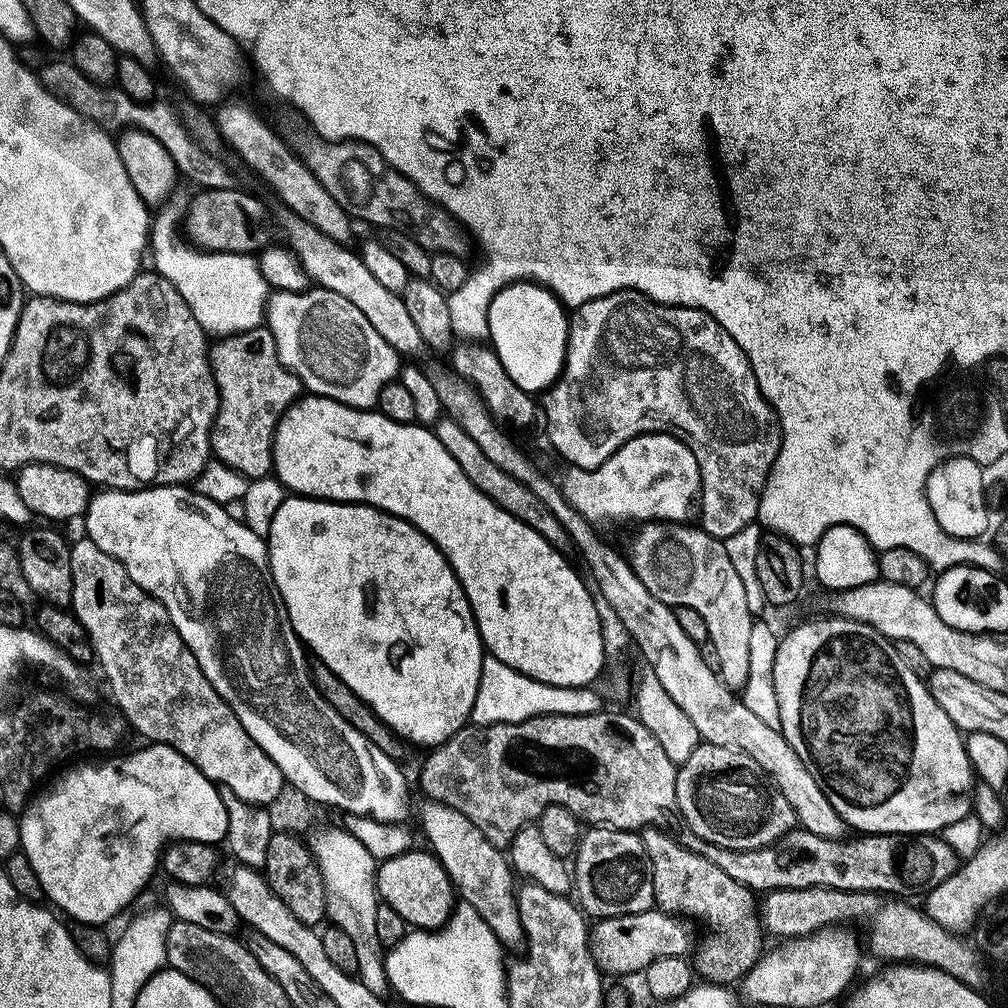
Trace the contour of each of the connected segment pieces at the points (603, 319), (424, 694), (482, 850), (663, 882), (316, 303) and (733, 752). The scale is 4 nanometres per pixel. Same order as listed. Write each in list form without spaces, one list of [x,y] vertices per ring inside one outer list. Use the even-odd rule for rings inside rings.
[[[615,292],[606,298],[598,298],[586,306],[573,311],[568,325],[568,353],[564,363],[564,372],[560,375],[560,380],[556,387],[551,389],[549,398],[542,404],[542,412],[548,415],[548,440],[552,443],[552,448],[565,460],[565,465],[573,468],[580,468],[583,472],[593,472],[600,468],[626,442],[630,442],[639,436],[646,434],[666,434],[678,438],[694,454],[698,466],[702,470],[702,486],[700,487],[700,499],[698,501],[698,516],[704,519],[702,528],[714,538],[727,542],[735,535],[742,534],[746,527],[757,523],[760,514],[760,500],[764,496],[764,488],[768,485],[768,479],[772,473],[772,467],[776,464],[776,459],[780,453],[780,433],[775,423],[767,424],[764,420],[751,420],[748,416],[736,416],[732,420],[732,408],[744,408],[748,400],[744,395],[748,388],[744,384],[731,384],[728,380],[744,380],[752,376],[752,367],[738,342],[722,330],[722,326],[710,314],[706,314],[697,308],[675,308],[669,304],[655,304],[649,296],[644,296],[640,292]]]
[[[288,498],[274,516],[267,541],[272,582],[276,585],[287,623],[292,625],[293,633],[299,636],[305,649],[311,655],[313,652],[319,663],[334,670],[334,674],[338,674],[338,678],[342,678],[342,682],[350,686],[350,690],[354,690],[354,694],[358,694],[358,698],[362,698],[362,702],[366,702],[366,706],[370,706],[370,710],[374,710],[374,714],[378,714],[378,718],[382,718],[386,726],[393,728],[405,742],[421,744],[424,750],[440,747],[450,738],[454,738],[454,734],[469,727],[474,702],[478,702],[486,649],[460,579],[432,541],[427,540],[412,524],[390,516],[387,512],[380,512],[377,508],[369,508],[367,504],[337,504],[311,498]]]
[[[425,799],[423,803],[420,824],[424,827],[424,836],[432,843],[431,851],[447,870],[463,903],[474,906],[474,910],[482,914],[501,945],[523,945],[525,939],[518,903],[518,884],[515,884],[517,881],[514,879],[514,869],[509,857],[501,849],[495,848],[486,834],[482,834],[482,830],[478,830],[478,826],[470,822],[470,818],[458,814],[458,810],[450,810],[446,805],[435,804],[429,799]]]
[[[646,828],[642,839],[654,866],[656,908],[692,922],[701,920],[713,931],[704,941],[699,941],[694,952],[694,968],[699,979],[723,986],[732,986],[744,979],[766,950],[757,895],[730,878],[726,870],[718,870],[714,862],[706,862],[706,858],[686,850],[675,835],[658,828]]]
[[[310,288],[300,293],[273,293],[266,309],[266,326],[275,336],[279,361],[299,378],[309,395],[330,398],[360,411],[371,411],[378,406],[382,390],[401,377],[400,354],[389,346],[356,306],[333,291]]]
[[[701,743],[694,750],[694,754],[691,754],[690,760],[679,765],[676,793],[680,815],[691,832],[698,834],[698,838],[706,838],[706,842],[714,842],[714,846],[722,846],[726,850],[753,852],[768,848],[777,844],[782,837],[790,835],[798,824],[794,808],[780,791],[774,791],[768,776],[759,768],[758,763],[747,753],[736,749]]]

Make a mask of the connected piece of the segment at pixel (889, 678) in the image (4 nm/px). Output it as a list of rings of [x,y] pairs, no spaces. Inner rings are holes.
[[[839,618],[827,619],[800,624],[788,637],[785,635],[781,639],[778,658],[774,662],[774,686],[778,690],[779,730],[812,772],[822,791],[825,792],[825,797],[833,804],[834,810],[845,820],[849,829],[857,828],[857,833],[897,838],[940,834],[946,828],[973,815],[972,797],[978,777],[968,757],[968,746],[960,729],[954,726],[954,722],[950,722],[950,714],[946,714],[946,710],[938,706],[938,702],[932,696],[931,687],[905,665],[903,659],[898,656],[893,641],[886,639],[882,633],[875,632],[862,622]]]

